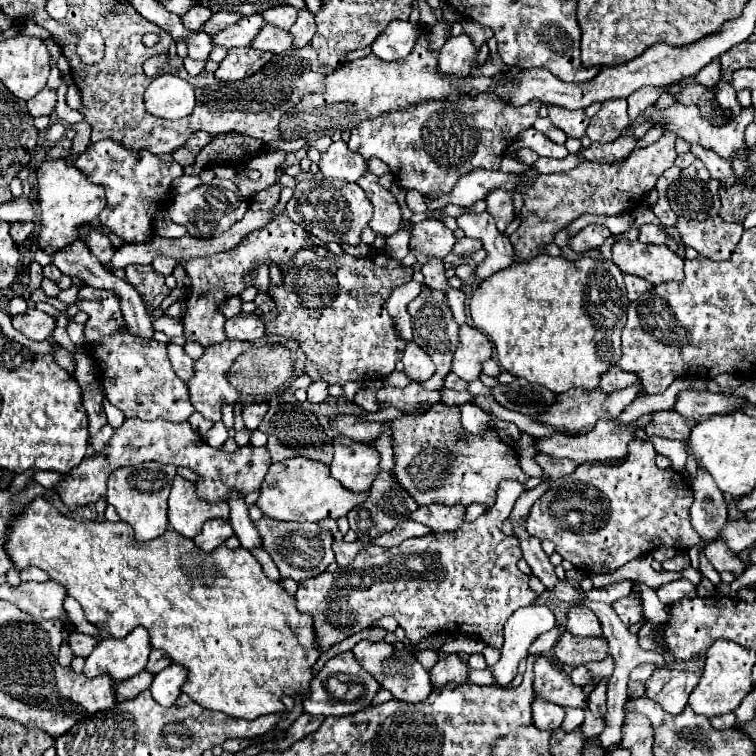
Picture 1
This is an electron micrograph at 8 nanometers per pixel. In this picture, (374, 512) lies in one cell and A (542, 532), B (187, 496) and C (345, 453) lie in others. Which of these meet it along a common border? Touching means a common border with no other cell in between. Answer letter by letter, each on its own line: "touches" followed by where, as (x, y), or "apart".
A: apart
B: apart
C: touches (378, 464)

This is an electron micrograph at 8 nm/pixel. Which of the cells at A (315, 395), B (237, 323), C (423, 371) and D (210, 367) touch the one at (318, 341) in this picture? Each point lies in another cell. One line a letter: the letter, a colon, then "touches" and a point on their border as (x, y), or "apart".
A: touches (322, 381)
B: touches (263, 323)
C: touches (404, 350)
D: touches (301, 350)

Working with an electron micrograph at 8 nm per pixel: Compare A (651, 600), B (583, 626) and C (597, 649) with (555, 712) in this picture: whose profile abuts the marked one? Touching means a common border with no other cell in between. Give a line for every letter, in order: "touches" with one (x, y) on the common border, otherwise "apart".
A: apart
B: apart
C: apart

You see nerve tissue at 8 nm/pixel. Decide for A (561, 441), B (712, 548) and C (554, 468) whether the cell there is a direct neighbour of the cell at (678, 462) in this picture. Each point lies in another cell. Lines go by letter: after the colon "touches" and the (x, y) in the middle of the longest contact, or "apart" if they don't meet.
A: touches (636, 431)
B: apart
C: apart

